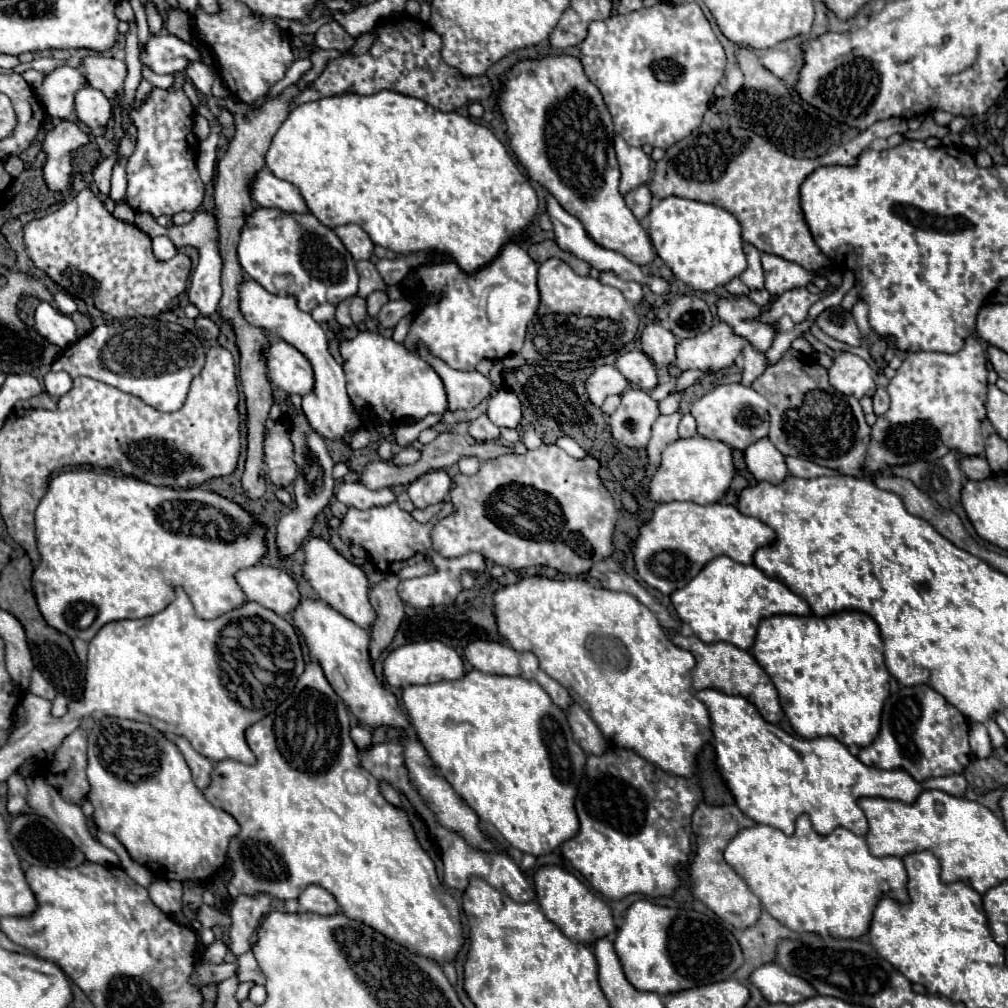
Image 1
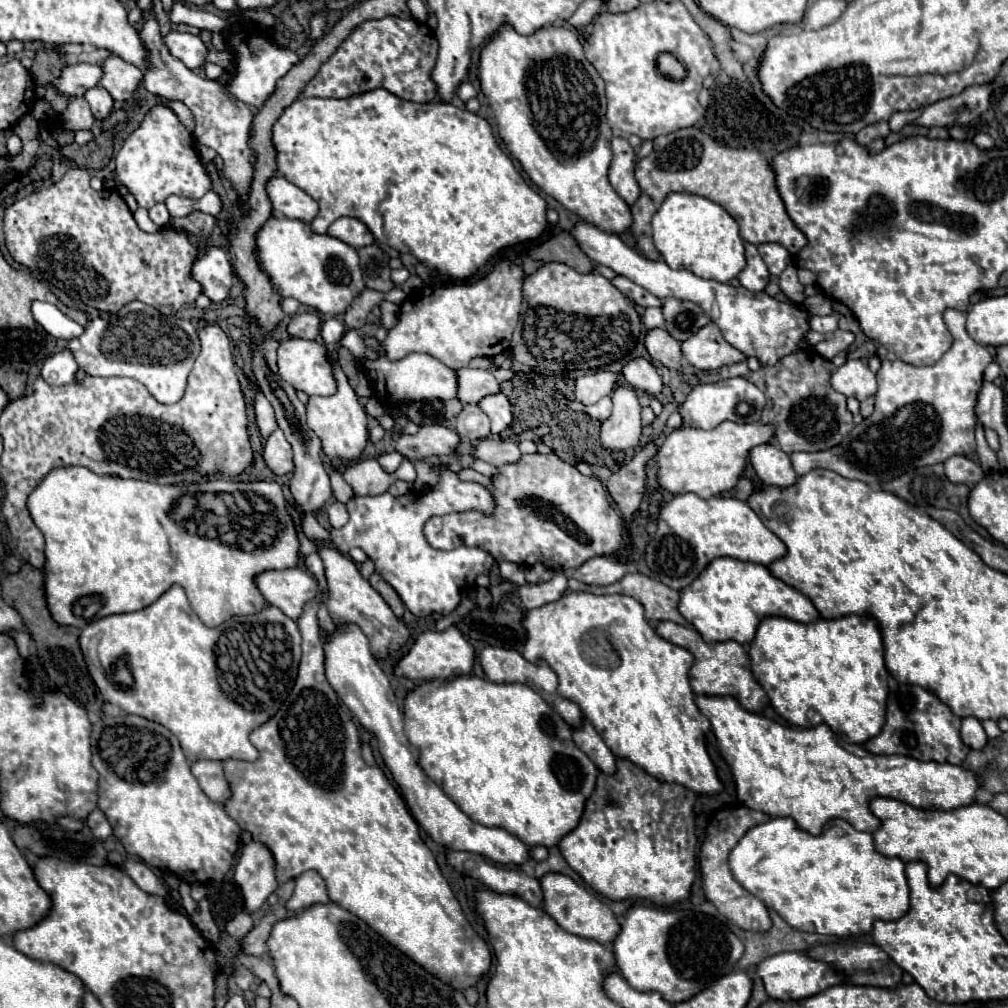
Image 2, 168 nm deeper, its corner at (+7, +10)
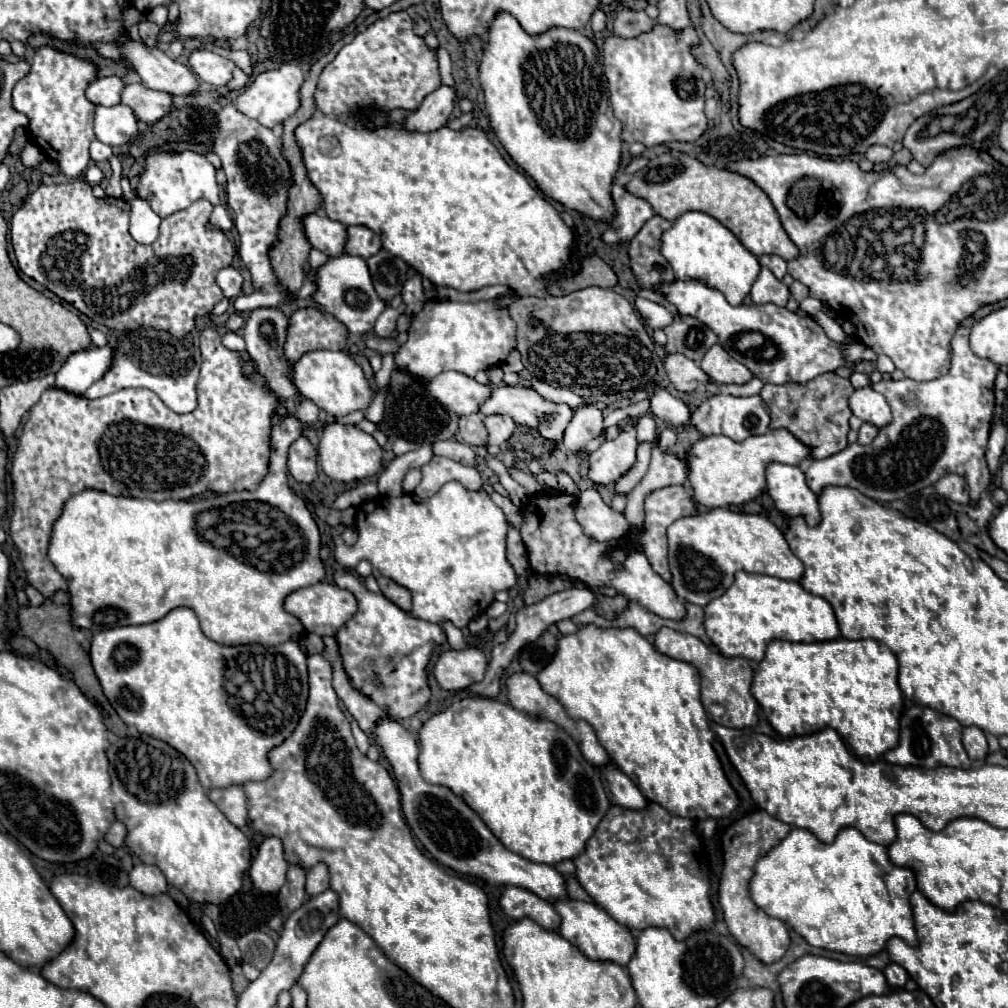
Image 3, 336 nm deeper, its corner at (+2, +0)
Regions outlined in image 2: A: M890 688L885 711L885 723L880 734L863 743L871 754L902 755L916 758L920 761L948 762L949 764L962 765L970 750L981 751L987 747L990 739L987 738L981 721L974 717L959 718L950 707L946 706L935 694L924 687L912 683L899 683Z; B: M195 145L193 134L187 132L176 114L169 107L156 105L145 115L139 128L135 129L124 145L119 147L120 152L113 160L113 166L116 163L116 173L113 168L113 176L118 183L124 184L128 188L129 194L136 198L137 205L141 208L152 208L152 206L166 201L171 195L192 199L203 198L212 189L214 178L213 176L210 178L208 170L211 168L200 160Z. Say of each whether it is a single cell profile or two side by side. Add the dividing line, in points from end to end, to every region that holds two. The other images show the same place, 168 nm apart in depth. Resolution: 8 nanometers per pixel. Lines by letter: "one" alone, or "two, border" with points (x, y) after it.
A: two, border (963, 719), (960, 722), (959, 735), (971, 749)
B: one

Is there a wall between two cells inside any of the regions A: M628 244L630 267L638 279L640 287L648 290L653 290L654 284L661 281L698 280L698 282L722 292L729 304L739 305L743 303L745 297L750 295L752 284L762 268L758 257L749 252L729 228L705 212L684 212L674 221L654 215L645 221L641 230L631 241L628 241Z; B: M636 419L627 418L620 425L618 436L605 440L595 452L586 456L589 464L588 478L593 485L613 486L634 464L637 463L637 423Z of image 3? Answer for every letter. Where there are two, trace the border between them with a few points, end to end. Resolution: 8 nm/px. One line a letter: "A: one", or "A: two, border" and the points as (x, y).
A: two, border (672, 221), (660, 235), (659, 251), (674, 273), (675, 278)
B: one

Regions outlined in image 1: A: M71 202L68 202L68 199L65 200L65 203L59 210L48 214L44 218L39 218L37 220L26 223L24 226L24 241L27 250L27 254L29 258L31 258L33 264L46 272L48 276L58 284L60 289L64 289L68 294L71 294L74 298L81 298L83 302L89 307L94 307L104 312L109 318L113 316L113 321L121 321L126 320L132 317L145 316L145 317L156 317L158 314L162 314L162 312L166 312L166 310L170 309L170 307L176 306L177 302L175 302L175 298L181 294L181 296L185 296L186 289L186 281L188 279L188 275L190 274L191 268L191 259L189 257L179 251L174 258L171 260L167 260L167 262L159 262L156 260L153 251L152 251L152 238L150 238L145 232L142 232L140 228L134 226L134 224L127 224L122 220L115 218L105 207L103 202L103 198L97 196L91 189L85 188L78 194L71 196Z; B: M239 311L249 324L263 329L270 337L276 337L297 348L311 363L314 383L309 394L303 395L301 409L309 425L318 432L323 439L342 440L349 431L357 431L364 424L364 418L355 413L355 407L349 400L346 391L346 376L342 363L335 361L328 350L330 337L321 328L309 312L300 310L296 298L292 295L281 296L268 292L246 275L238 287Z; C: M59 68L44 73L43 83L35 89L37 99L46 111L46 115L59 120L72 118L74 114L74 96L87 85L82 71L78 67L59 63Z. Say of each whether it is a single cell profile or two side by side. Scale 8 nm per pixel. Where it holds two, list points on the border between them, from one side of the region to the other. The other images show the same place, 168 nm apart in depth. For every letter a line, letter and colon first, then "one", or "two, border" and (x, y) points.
A: one
B: one
C: one

